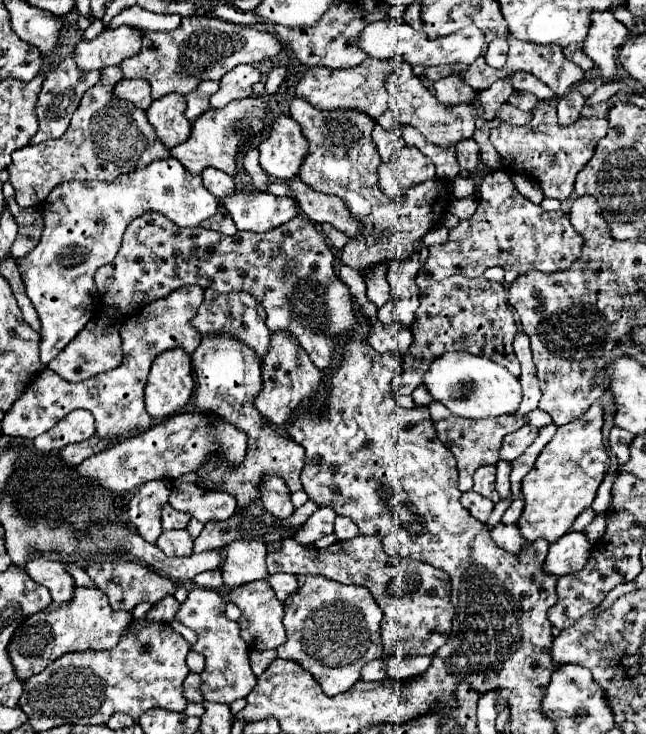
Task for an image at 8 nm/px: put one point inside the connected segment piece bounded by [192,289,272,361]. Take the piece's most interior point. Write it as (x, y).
(239, 315)

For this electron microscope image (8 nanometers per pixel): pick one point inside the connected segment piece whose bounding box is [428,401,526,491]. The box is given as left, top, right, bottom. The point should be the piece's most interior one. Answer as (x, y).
(473, 443)

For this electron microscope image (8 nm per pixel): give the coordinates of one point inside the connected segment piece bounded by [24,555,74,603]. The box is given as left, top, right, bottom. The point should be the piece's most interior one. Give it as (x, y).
(51, 574)

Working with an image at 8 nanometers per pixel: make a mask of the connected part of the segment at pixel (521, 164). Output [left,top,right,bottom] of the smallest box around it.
[490,99,608,201]

